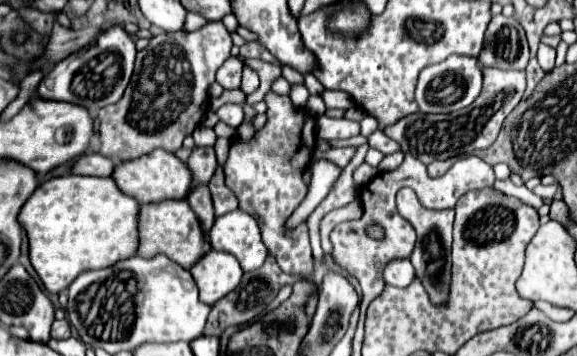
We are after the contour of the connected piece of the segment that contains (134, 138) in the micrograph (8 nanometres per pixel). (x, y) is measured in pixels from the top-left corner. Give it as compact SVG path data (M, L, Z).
M213 21L199 31L187 33L161 33L149 41L149 45L137 53L135 71L131 77L131 83L125 89L125 95L121 101L107 105L99 111L99 153L113 159L113 161L133 161L141 155L147 155L155 149L165 149L169 153L175 153L187 135L191 135L205 115L205 105L209 105L209 85L215 81L215 71L223 61L231 55L231 35L225 29L221 21Z

